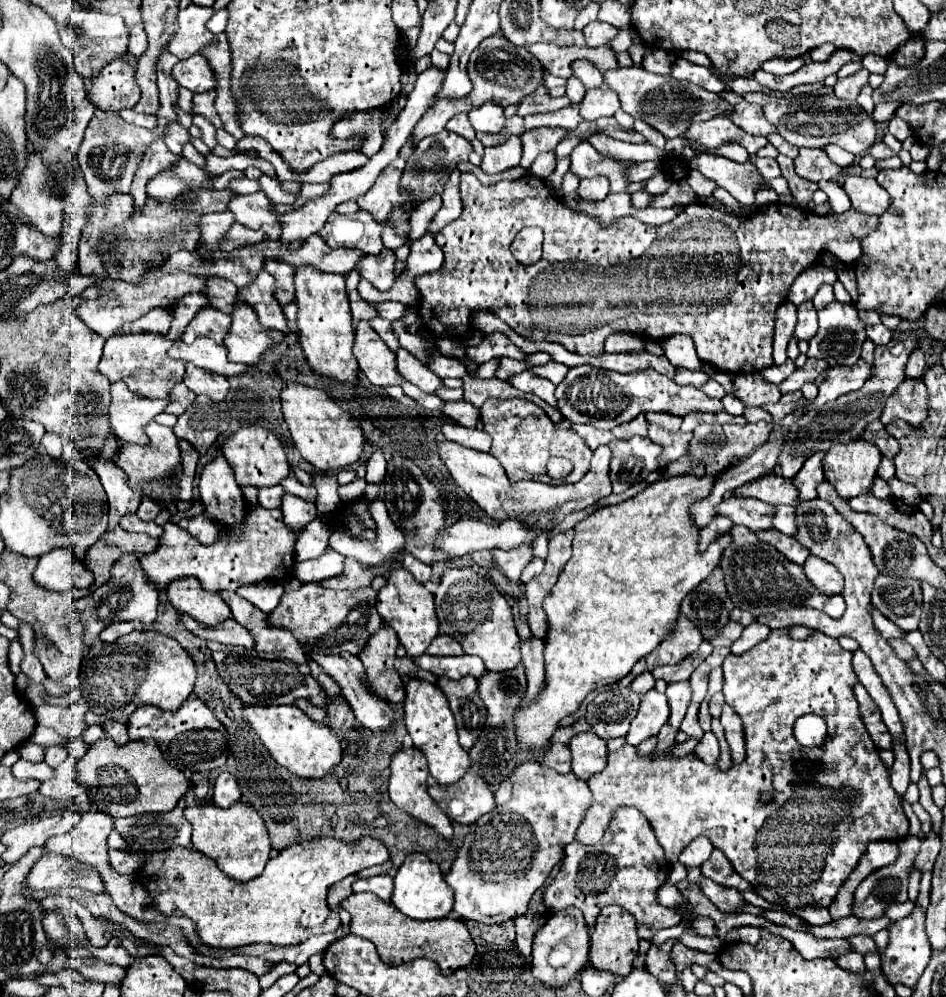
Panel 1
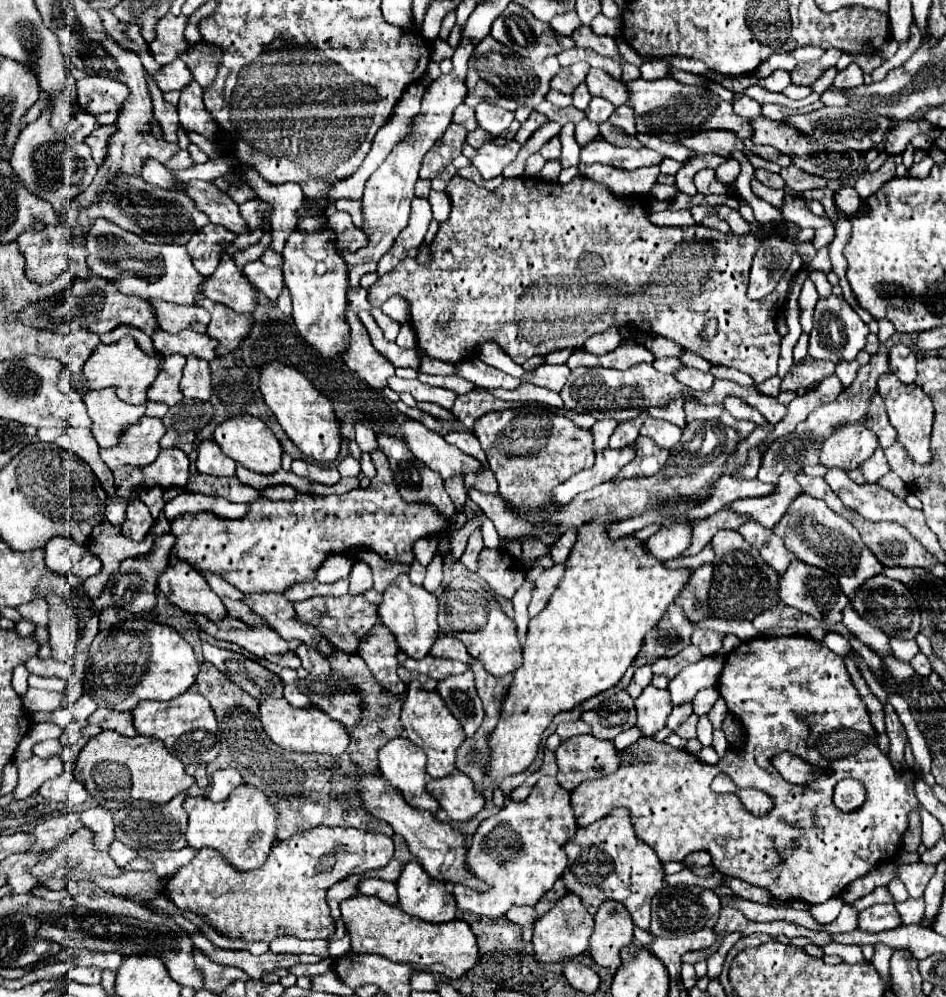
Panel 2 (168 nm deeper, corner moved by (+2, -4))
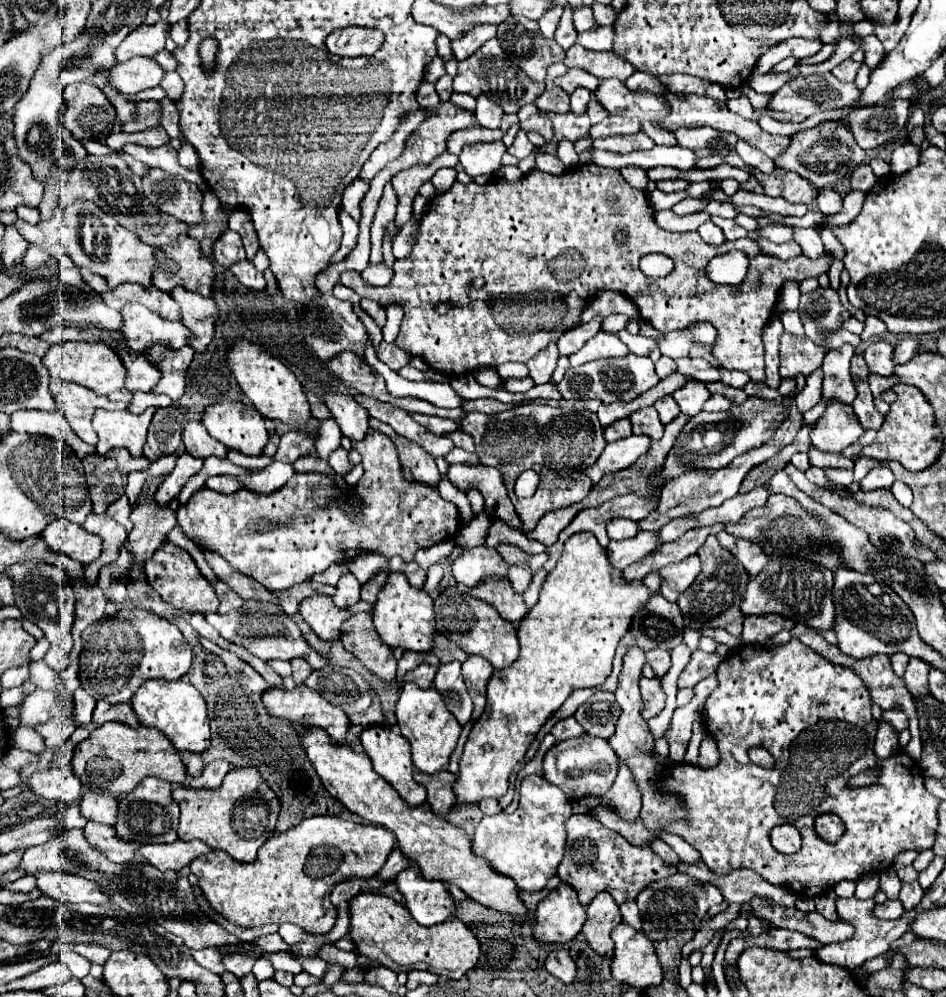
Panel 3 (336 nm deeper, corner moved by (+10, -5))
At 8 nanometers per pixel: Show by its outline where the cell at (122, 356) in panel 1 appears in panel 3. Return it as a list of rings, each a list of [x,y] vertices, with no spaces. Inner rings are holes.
[[[62,342],[52,346],[46,356],[42,358],[44,366],[50,372],[50,390],[52,394],[56,394],[58,390],[58,380],[66,380],[66,382],[76,382],[82,384],[90,390],[94,390],[96,394],[104,394],[110,400],[124,400],[128,402],[132,398],[132,392],[128,392],[124,388],[124,380],[126,380],[126,370],[122,360],[118,358],[118,354],[106,346],[106,344],[88,344],[88,342]]]

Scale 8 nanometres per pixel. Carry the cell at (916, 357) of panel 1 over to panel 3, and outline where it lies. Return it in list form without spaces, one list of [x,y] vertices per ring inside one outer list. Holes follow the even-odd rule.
[[[890,342],[870,344],[862,354],[870,372],[890,376],[890,372],[894,372],[894,368],[896,368],[896,364],[892,362],[892,350],[894,350],[894,346]]]

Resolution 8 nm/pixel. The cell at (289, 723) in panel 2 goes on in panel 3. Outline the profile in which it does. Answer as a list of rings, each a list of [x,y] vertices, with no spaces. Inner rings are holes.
[[[306,684],[296,686],[294,690],[284,690],[284,688],[268,688],[262,694],[262,702],[266,704],[266,710],[278,718],[290,720],[290,722],[298,722],[298,724],[314,724],[314,726],[322,726],[330,738],[334,742],[344,742],[346,740],[346,732],[350,728],[350,720],[346,716],[346,712],[338,706],[332,706],[320,692],[316,692],[314,688],[308,688]]]

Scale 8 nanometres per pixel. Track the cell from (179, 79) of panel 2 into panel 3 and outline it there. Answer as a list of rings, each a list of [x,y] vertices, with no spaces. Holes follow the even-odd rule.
[[[132,58],[110,70],[108,84],[122,94],[138,94],[160,84],[164,70],[152,58]]]

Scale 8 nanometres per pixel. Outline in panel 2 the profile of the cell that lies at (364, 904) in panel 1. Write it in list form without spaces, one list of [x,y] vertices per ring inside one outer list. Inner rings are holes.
[[[356,895],[342,901],[340,911],[346,931],[352,937],[352,951],[376,953],[390,961],[412,965],[414,970],[420,971],[429,971],[430,966],[438,964],[439,974],[446,975],[450,981],[462,977],[478,961],[476,937],[470,931],[468,923],[462,919],[436,925],[422,923],[420,919],[406,915],[396,905],[388,905],[378,897],[364,897],[364,895]]]

